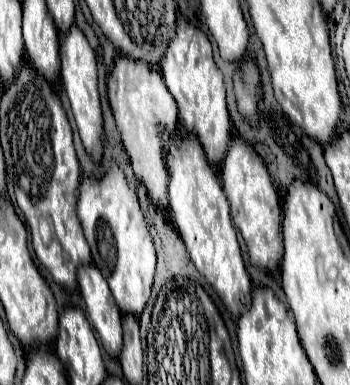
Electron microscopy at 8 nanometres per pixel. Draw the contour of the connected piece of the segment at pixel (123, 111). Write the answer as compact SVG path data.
M117 56L115 68L107 80L107 92L117 128L123 138L123 146L131 156L131 166L137 178L147 186L149 196L157 208L167 210L167 170L163 162L161 128L165 128L165 132L177 130L177 104L167 90L161 72L151 70L151 66L141 60Z

